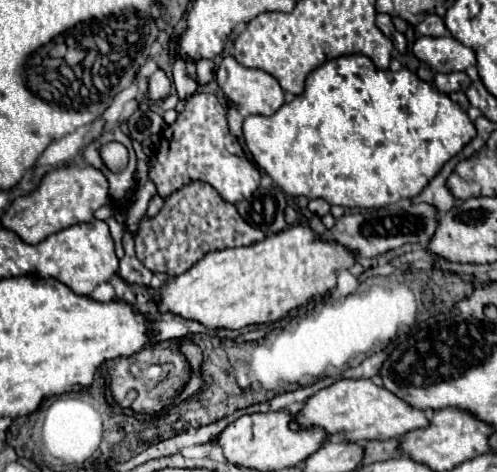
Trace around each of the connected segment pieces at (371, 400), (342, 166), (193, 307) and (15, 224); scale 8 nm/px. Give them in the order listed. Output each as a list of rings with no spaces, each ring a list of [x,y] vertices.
[[[342,378],[342,380],[334,382],[332,386],[316,392],[312,398],[308,398],[308,406],[296,414],[296,424],[292,424],[292,428],[320,426],[330,436],[336,436],[336,434],[342,432],[342,434],[346,434],[346,438],[350,442],[366,442],[366,440],[400,438],[406,432],[412,432],[412,430],[418,430],[418,428],[426,428],[426,424],[430,424],[430,418],[426,416],[424,410],[418,410],[418,408],[406,404],[406,400],[394,396],[392,392],[386,392],[386,388],[374,384],[372,380],[366,380],[366,378]]]
[[[362,54],[328,60],[308,76],[306,90],[300,96],[272,116],[248,116],[242,128],[254,162],[284,192],[324,198],[328,204],[348,208],[380,208],[402,198],[418,196],[442,166],[476,136],[468,114],[444,92],[422,82],[406,68],[398,72],[378,70]]]
[[[290,226],[280,234],[266,236],[258,244],[242,246],[242,248],[226,248],[208,252],[200,262],[196,262],[188,272],[176,276],[174,284],[166,284],[160,294],[160,310],[178,314],[186,320],[198,320],[208,328],[244,328],[250,324],[276,322],[284,318],[290,310],[308,304],[314,296],[322,296],[328,290],[336,288],[336,278],[340,268],[350,268],[358,260],[356,252],[350,248],[342,248],[342,244],[326,244],[326,240],[318,240],[310,226]]]
[[[70,164],[52,170],[42,178],[40,186],[34,192],[20,196],[12,202],[12,206],[2,216],[2,226],[16,232],[24,242],[38,244],[40,240],[44,240],[54,232],[60,232],[62,228],[70,228],[82,222],[92,222],[94,212],[110,202],[108,188],[110,186],[106,176],[94,166]]]

